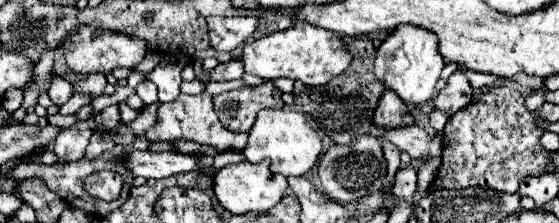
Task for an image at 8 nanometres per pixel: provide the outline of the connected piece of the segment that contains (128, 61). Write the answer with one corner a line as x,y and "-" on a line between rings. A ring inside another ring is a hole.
79,28
71,38
65,40
63,44
65,48
65,60
71,72
81,74
81,76
89,76
95,72
101,74
111,74
113,68
123,66
123,68
133,68
135,64
139,64
145,54
147,54
147,42
137,40
137,38
129,38
123,34
115,34
109,30
93,30
93,28

